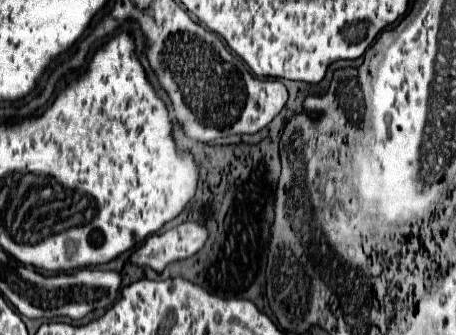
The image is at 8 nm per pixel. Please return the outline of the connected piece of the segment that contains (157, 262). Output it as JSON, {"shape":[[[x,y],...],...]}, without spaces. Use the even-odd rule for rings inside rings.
{"shape":[[[183,222],[163,234],[147,238],[147,242],[137,252],[133,252],[131,262],[139,266],[151,266],[153,270],[163,272],[169,262],[197,254],[205,242],[207,226],[199,222]]]}

